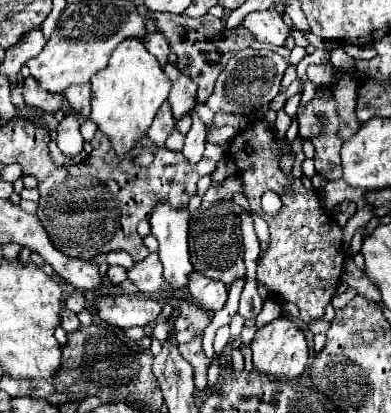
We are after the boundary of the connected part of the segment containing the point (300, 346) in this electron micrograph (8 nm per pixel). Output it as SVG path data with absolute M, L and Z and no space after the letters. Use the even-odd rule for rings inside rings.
M279 316L273 322L259 328L251 342L251 350L253 350L253 366L259 372L267 372L279 380L295 380L297 376L305 372L307 362L309 362L307 340L303 332L299 330L299 326L287 316Z

